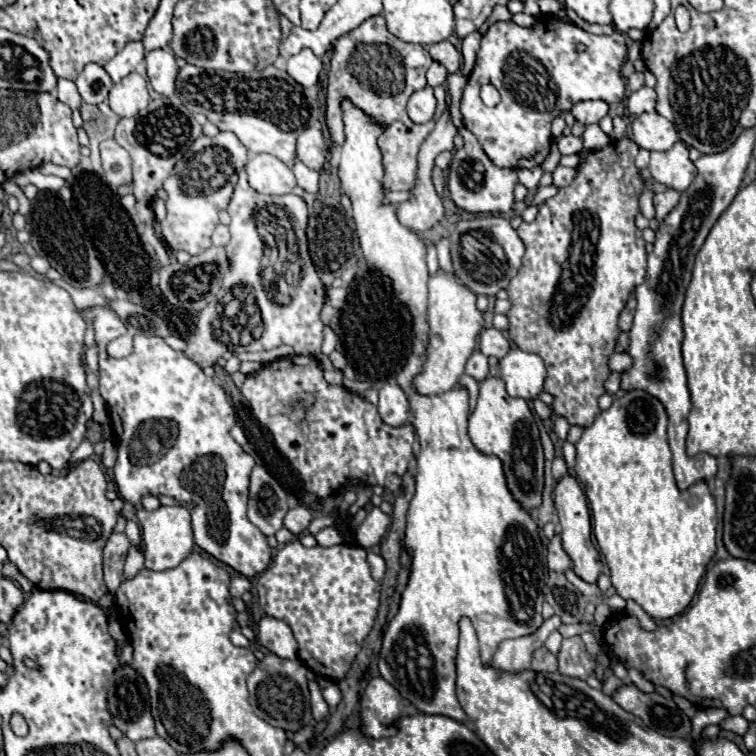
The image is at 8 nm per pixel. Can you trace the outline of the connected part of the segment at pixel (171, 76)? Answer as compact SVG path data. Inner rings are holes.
M154 49L146 53L144 61L146 61L148 79L154 91L166 97L174 95L174 81L178 73L174 53L170 49Z

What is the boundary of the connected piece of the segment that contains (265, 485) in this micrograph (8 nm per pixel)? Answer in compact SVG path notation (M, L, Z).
M256 465L250 477L248 519L264 535L274 535L282 527L286 511L288 511L286 491L262 465Z

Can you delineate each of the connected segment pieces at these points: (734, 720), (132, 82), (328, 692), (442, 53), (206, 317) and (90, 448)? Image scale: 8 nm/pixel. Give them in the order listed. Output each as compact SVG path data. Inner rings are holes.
M726 717L722 723L720 723L722 729L728 729L728 731L734 731L738 735L744 735L748 729L750 729L750 723L744 719L744 717Z
M130 73L110 89L110 109L120 117L134 117L150 101L148 85L138 73Z
M336 683L328 685L328 687L322 691L322 695L324 695L326 703L330 705L330 709L336 709L336 705L338 705L338 703L340 703L340 699L342 699L342 693L340 693L340 689L338 689L338 685L336 685Z
M450 41L430 45L428 51L434 61L442 63L448 69L448 73L456 73L460 69L460 53L454 49L454 45Z
M209 304L202 309L196 323L196 337L188 343L186 355L196 361L200 367L214 365L222 355L231 350L231 347L216 339L212 322L218 317L218 304Z
M84 439L84 441L80 443L80 447L72 453L72 463L76 465L76 463L80 463L82 459L88 459L92 453L94 453L94 445L92 445L88 439Z

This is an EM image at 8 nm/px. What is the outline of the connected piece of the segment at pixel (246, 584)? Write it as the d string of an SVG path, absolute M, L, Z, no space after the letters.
M236 577L230 583L230 593L234 597L242 597L242 593L248 591L248 589L250 589L250 579L246 579L246 577Z

